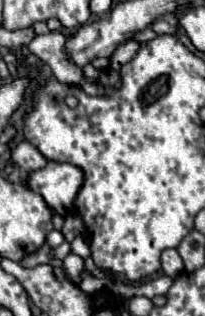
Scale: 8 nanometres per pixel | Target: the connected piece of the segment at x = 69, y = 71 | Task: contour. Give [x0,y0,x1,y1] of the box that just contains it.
[29,32,83,84]

